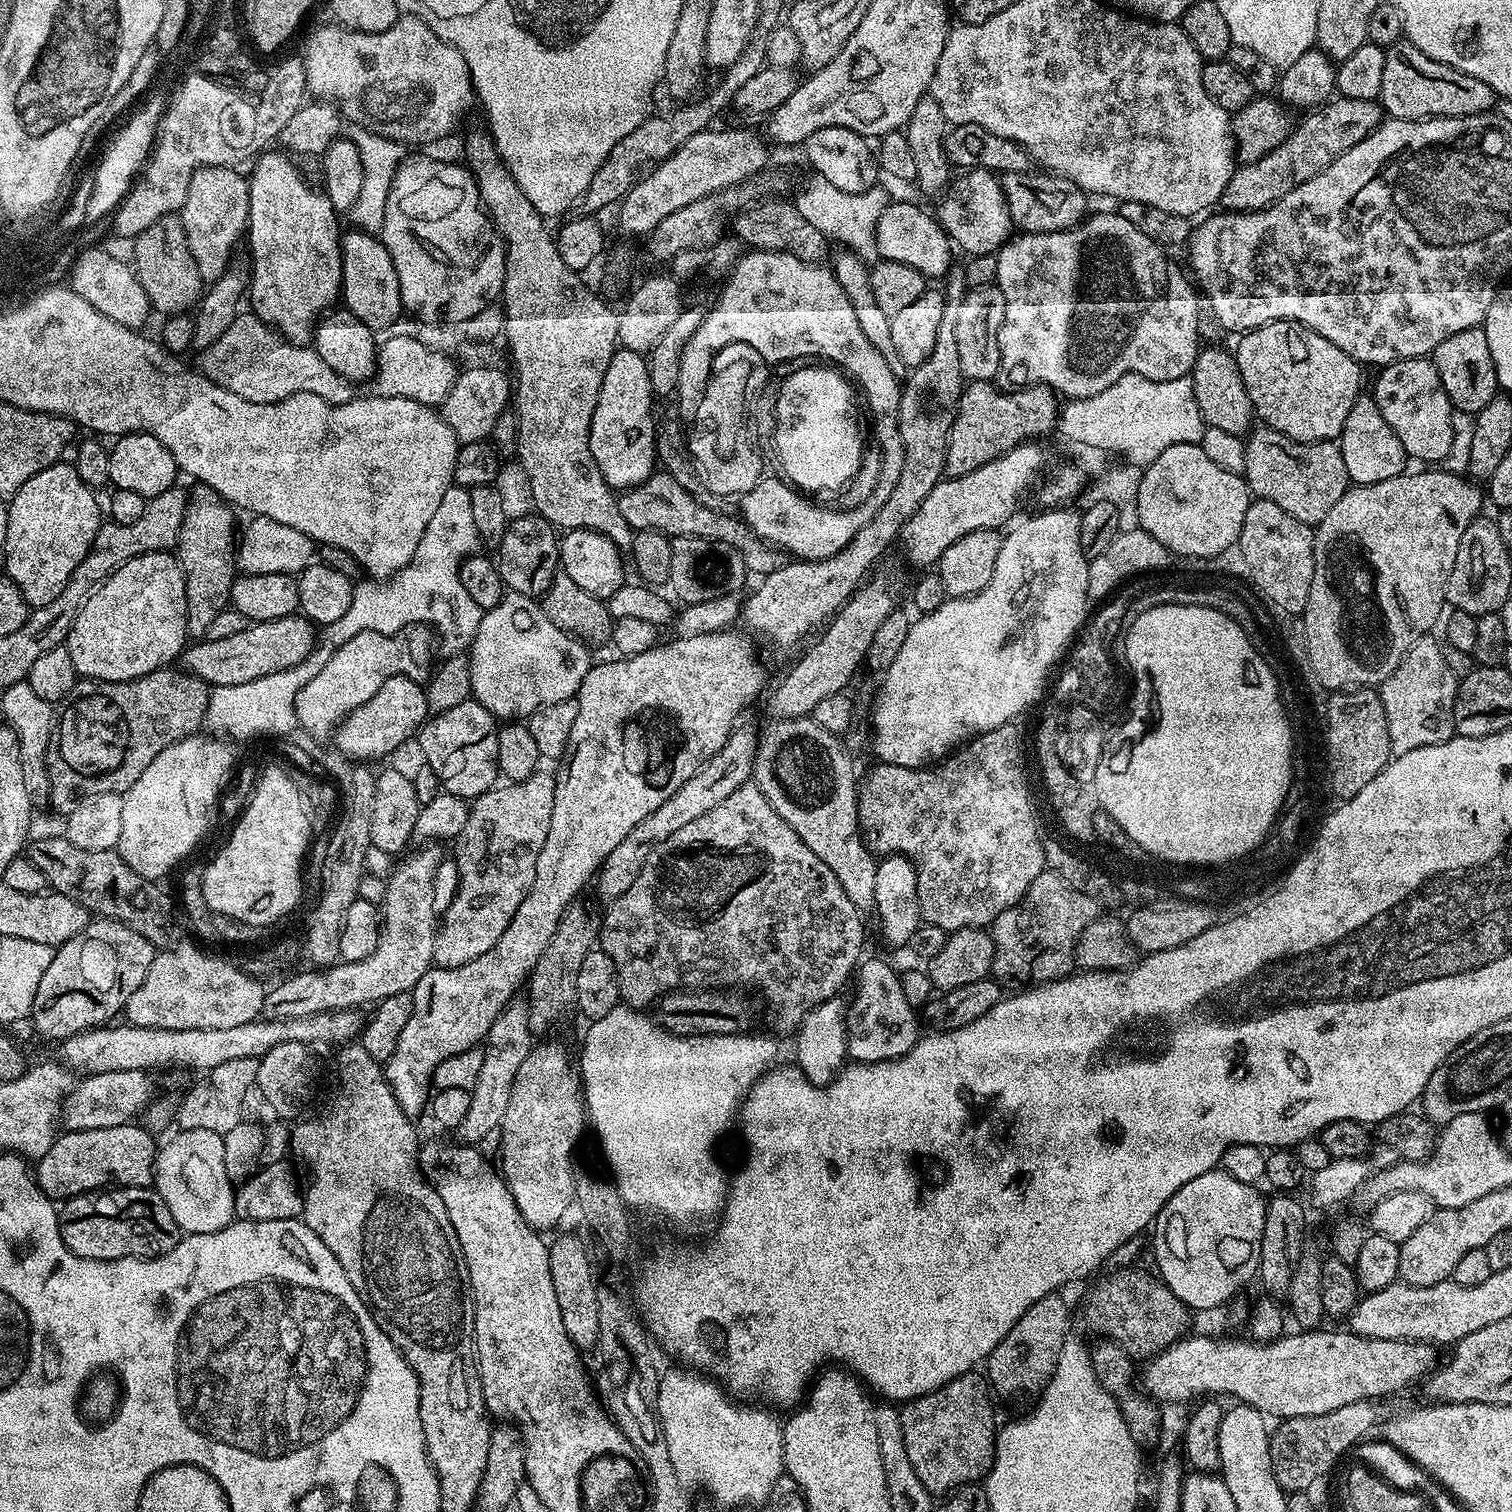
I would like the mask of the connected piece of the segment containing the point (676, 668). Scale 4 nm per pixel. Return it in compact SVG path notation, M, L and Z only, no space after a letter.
M725 630L711 632L710 634L698 634L697 636L672 638L669 644L661 643L659 646L646 650L637 656L615 658L616 660L608 660L605 664L596 662L589 668L582 686L576 691L574 697L578 706L578 718L574 718L574 727L570 730L568 744L565 746L562 759L559 761L559 763L561 762L560 769L555 769L554 772L556 785L554 786L554 810L550 813L550 834L546 834L546 843L542 846L542 854L538 854L538 866L534 870L534 882L530 886L526 898L522 898L522 906L518 906L518 910L514 910L514 918L510 918L510 926L506 926L502 938L498 938L498 942L494 942L494 946L490 946L490 950L486 950L486 954L478 954L478 958L474 958L474 962L466 962L457 968L438 968L433 966L429 968L426 974L422 974L422 978L418 978L418 982L412 987L411 994L414 1010L410 1013L410 1019L406 1022L406 1027L403 1028L402 1034L398 1038L398 1046L394 1046L394 1054L383 1065L384 1077L388 1079L390 1090L398 1102L398 1106L408 1117L416 1118L416 1115L423 1108L425 1111L430 1100L434 1070L438 1070L438 1066L442 1062L446 1062L446 1058L450 1058L454 1054L462 1054L462 1050L477 1047L484 1037L488 1035L490 1026L496 1021L498 1014L504 1012L504 1009L519 993L516 991L519 988L521 991L521 988L525 985L532 968L542 956L542 952L546 950L546 946L549 945L550 938L554 935L554 930L558 929L558 922L562 918L564 911L571 904L577 903L579 896L576 895L587 884L589 887L593 883L594 877L600 871L601 864L603 864L607 855L614 850L614 846L618 846L622 838L626 837L626 834L629 834L630 830L638 825L638 822L642 822L648 814L653 814L654 810L662 805L662 802L666 802L684 782L689 781L701 766L707 763L718 750L722 749L723 744L728 740L728 736L737 727L738 721L736 721L736 718L738 712L763 690L764 668L760 665L759 658L756 657L756 650L748 642L747 638L749 639L749 637L743 631L740 631L741 633L736 631Z

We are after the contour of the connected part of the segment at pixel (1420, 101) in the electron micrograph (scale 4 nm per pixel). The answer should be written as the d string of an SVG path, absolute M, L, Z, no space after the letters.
M1401 42L1386 49L1378 103L1391 119L1426 120L1430 116L1476 116L1495 109L1498 97L1486 82L1422 54L1418 46Z

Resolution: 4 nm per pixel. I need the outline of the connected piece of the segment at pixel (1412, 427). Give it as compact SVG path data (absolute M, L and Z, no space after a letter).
M1431 359L1399 360L1383 365L1376 376L1374 399L1382 418L1390 422L1390 430L1398 434L1405 457L1416 460L1443 462L1450 454L1450 442L1454 442L1454 411L1448 391L1444 388L1444 377Z

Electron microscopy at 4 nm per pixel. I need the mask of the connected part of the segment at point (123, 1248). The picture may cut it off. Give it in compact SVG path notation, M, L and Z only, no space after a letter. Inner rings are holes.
M124 1187L124 1196L136 1196L136 1200L132 1200L132 1216L128 1216L128 1220L92 1216L92 1212L104 1212L104 1208L92 1208L92 1204L88 1204L88 1220L76 1220L76 1224L68 1224L60 1241L83 1260L131 1260L166 1254L175 1246L172 1236L168 1236L169 1210L148 1188ZM148 1220L156 1220L156 1224L148 1224Z

